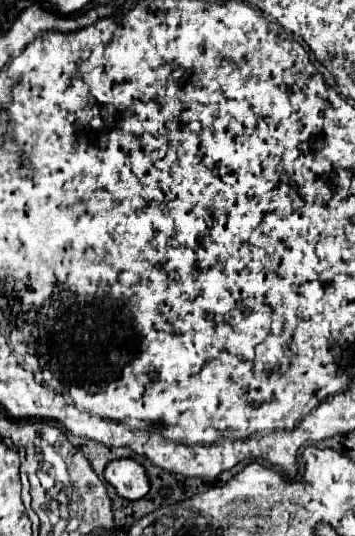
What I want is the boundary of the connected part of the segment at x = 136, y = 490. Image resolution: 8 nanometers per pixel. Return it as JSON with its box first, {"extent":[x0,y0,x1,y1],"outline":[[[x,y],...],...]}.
{"extent":[105,459,149,501],"outline":[[[115,459],[105,469],[105,479],[125,499],[137,501],[149,493],[149,479],[145,467],[135,459]]]}

